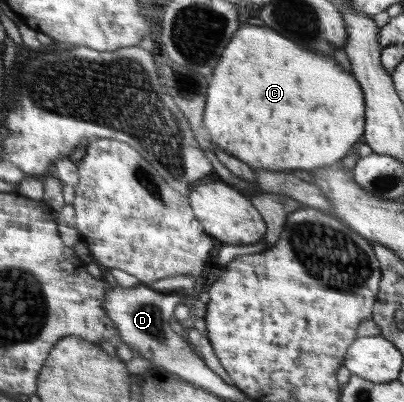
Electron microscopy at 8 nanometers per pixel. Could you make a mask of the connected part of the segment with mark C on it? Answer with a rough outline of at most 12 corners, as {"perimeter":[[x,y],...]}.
{"perimeter":[[252,22],[203,126],[254,170],[334,164],[366,131],[350,71]]}

